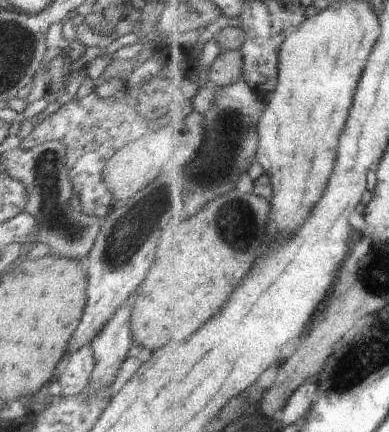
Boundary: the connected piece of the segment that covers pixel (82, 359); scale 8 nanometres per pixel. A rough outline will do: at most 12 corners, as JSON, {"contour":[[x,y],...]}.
{"contour":[[83,346],[58,375],[64,396],[80,394],[95,365]]}

